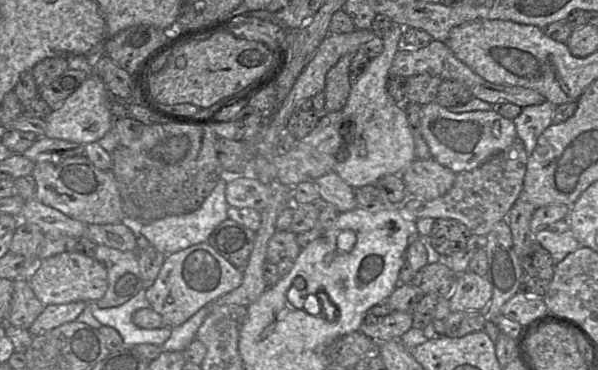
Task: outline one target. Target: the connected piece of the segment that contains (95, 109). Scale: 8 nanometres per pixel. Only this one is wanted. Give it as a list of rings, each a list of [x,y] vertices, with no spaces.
[[[90,73],[60,106],[53,109],[44,119],[46,137],[78,144],[98,142],[113,128],[113,116],[109,110],[109,91],[98,75]]]

